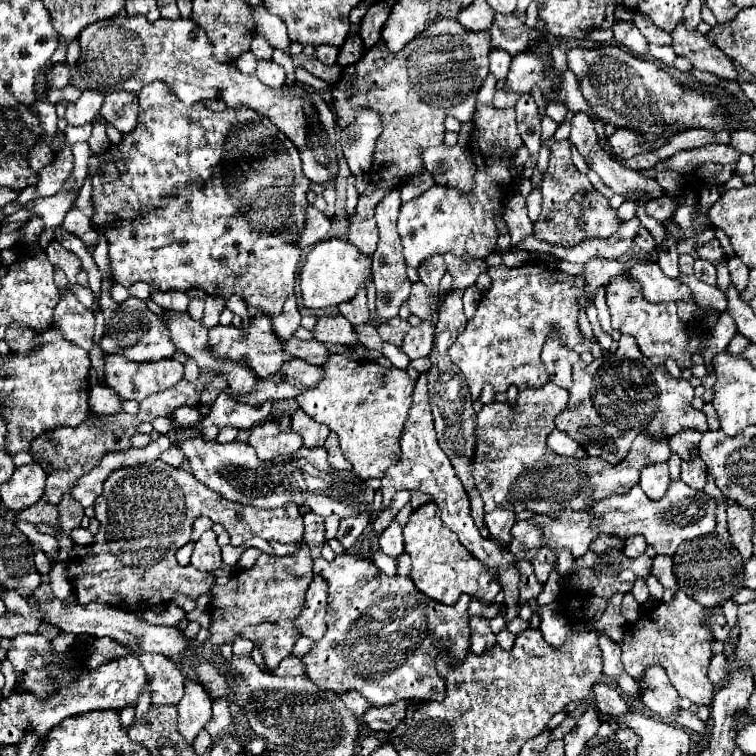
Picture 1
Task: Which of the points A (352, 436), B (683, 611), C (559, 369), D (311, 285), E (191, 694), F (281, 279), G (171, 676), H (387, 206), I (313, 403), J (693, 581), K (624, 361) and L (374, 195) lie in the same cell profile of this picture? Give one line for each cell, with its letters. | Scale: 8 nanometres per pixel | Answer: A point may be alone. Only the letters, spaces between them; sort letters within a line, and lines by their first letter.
A I
B
C
D
E
F
G
H
J
K
L

